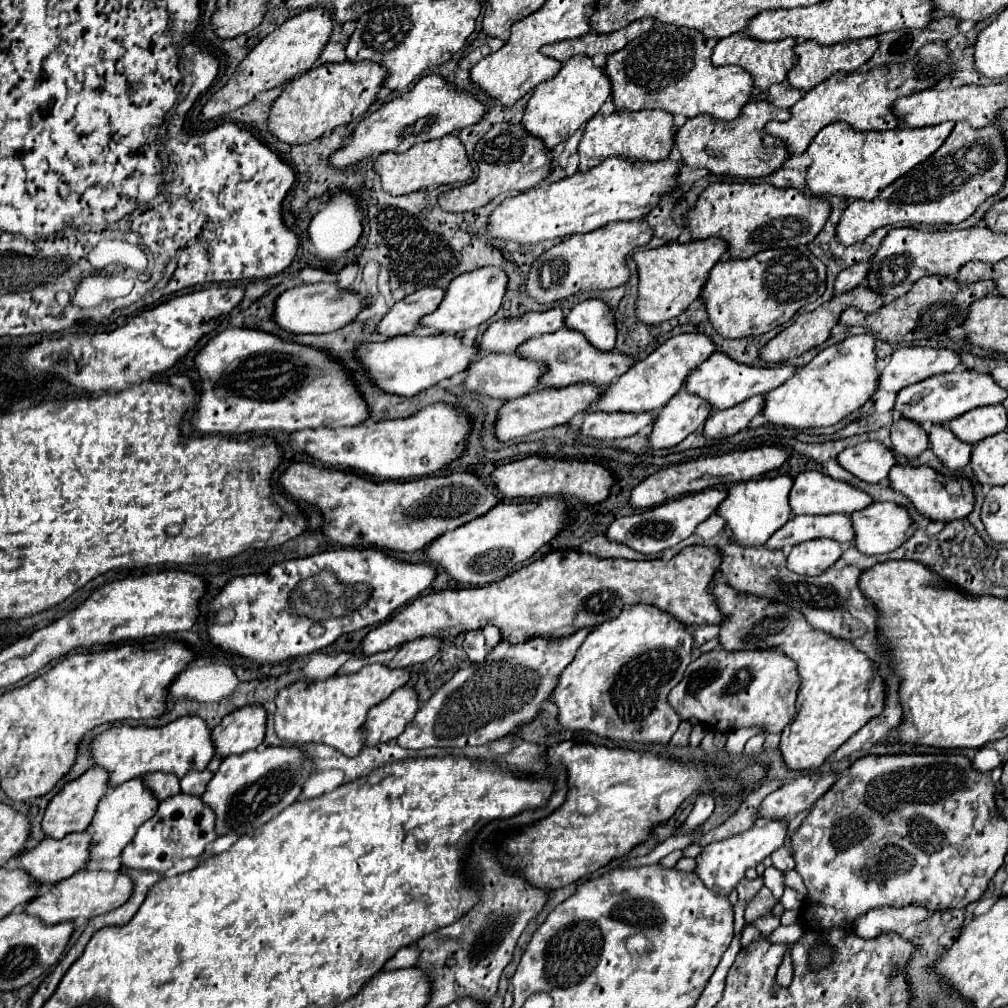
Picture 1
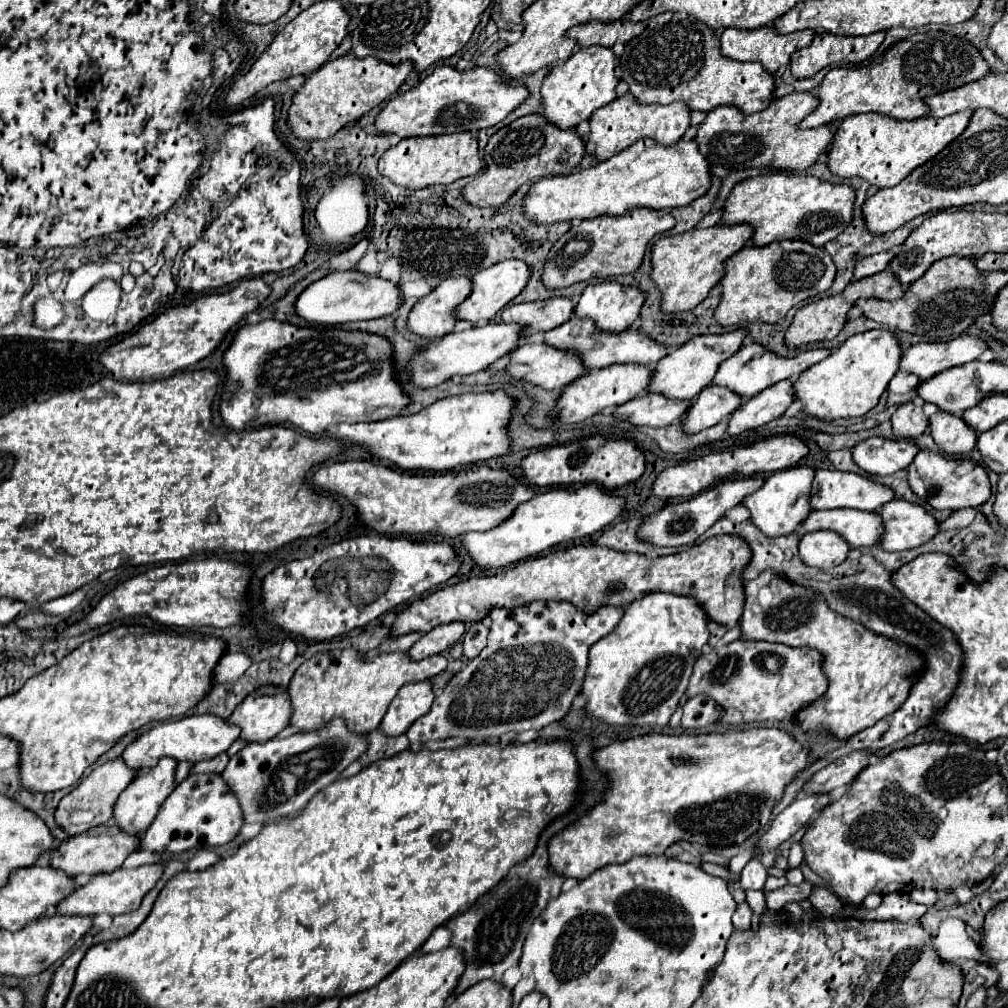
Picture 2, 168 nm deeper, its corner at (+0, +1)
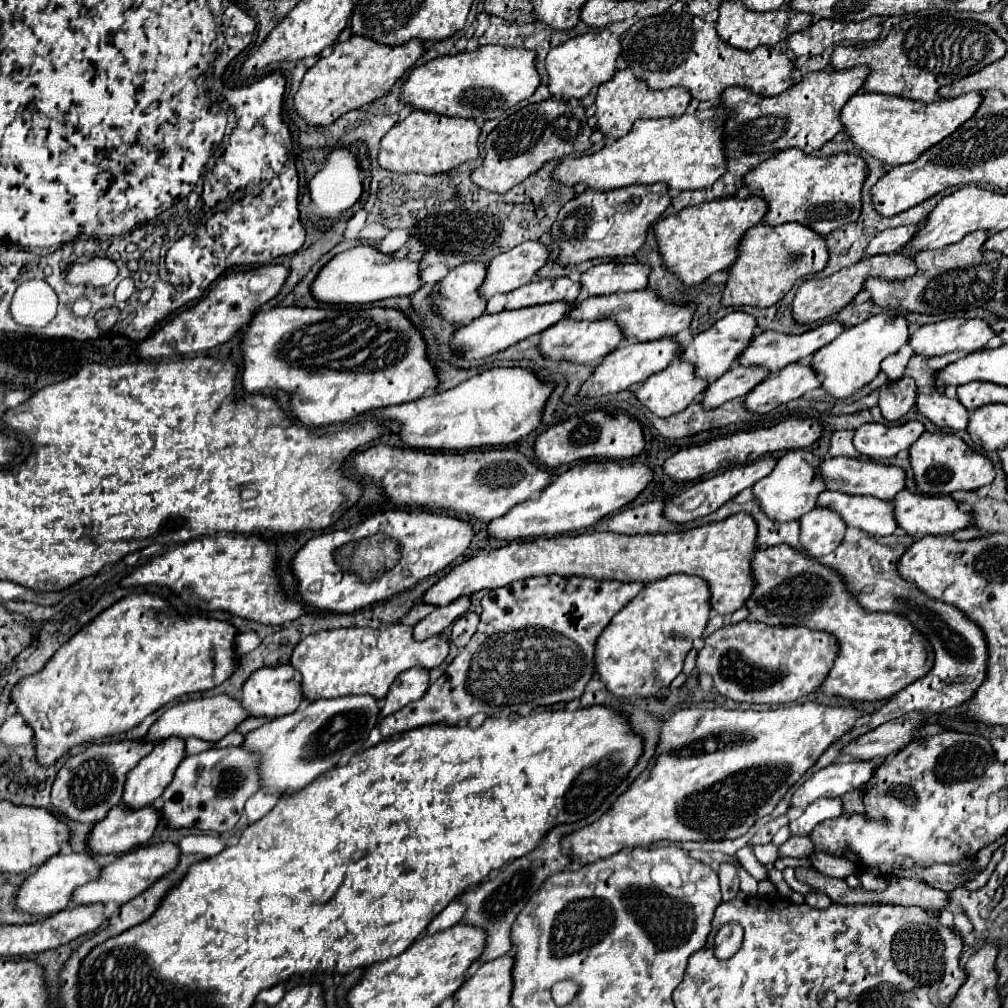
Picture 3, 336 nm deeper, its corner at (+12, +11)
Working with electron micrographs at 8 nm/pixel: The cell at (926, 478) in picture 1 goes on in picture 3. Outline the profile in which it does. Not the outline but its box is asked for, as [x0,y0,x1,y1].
[911,431,995,495]

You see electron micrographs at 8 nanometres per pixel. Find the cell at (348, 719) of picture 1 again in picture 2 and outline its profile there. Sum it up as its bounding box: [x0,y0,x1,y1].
[287,649,447,733]

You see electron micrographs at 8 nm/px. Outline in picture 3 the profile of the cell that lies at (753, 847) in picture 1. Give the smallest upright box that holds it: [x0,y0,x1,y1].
[793,761,877,807]

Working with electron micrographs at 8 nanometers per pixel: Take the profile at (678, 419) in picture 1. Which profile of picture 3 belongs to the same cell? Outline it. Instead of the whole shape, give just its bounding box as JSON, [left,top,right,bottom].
[701,365,771,409]

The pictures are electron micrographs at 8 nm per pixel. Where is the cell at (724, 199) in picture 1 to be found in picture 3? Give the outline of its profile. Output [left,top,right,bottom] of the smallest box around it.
[745,149,867,237]

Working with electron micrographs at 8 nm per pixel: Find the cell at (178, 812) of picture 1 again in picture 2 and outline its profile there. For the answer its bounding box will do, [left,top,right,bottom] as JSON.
[139,775,243,853]

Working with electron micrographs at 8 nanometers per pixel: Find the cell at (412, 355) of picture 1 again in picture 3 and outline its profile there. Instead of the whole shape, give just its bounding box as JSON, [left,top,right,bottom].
[453,301,575,359]

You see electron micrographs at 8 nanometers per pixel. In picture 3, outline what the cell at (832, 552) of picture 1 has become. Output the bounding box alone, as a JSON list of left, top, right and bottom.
[801,507,845,557]

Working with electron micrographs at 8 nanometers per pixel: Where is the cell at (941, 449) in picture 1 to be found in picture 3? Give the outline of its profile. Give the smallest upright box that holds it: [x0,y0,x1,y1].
[915,391,969,431]

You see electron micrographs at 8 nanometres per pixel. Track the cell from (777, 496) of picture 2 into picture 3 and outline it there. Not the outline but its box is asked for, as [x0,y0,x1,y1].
[753,451,825,521]

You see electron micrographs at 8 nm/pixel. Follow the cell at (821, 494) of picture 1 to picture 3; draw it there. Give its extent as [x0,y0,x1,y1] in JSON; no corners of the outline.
[821,457,905,501]

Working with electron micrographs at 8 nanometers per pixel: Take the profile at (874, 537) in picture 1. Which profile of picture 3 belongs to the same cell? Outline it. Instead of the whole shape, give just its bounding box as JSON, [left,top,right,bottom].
[893,489,973,535]

